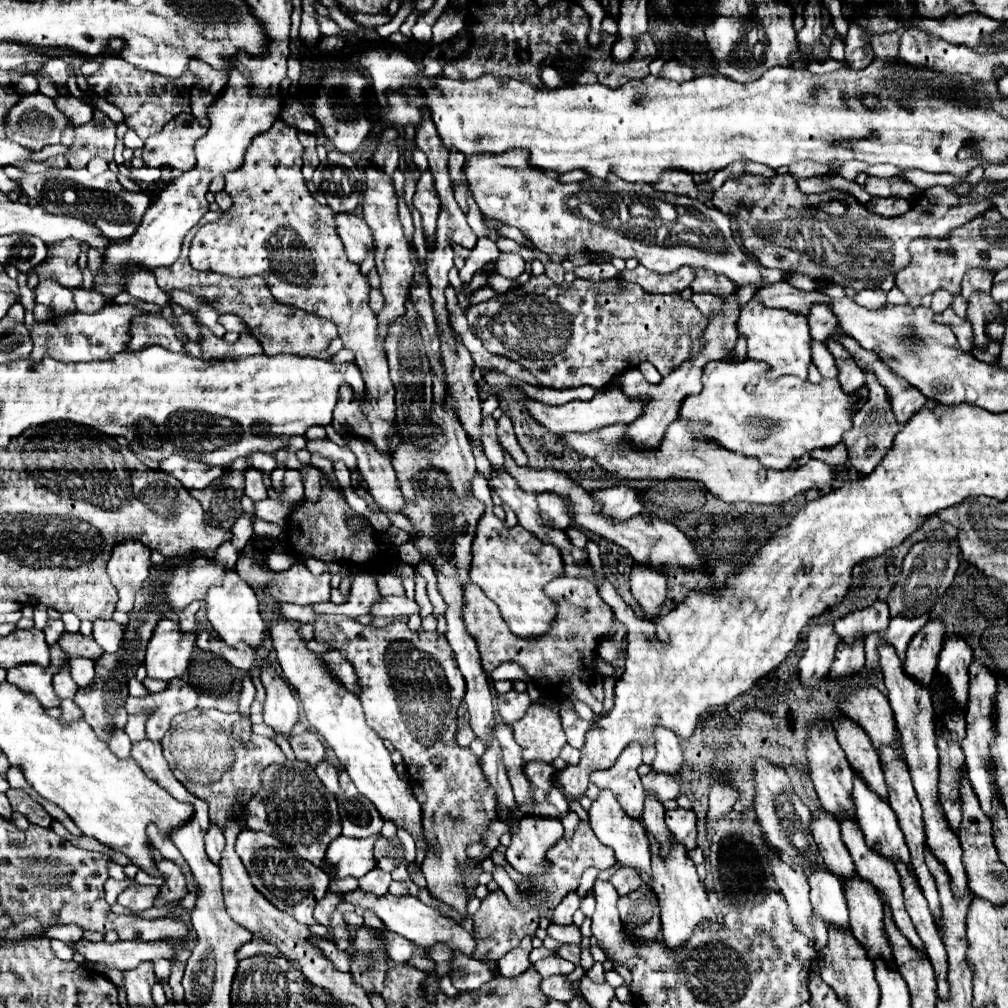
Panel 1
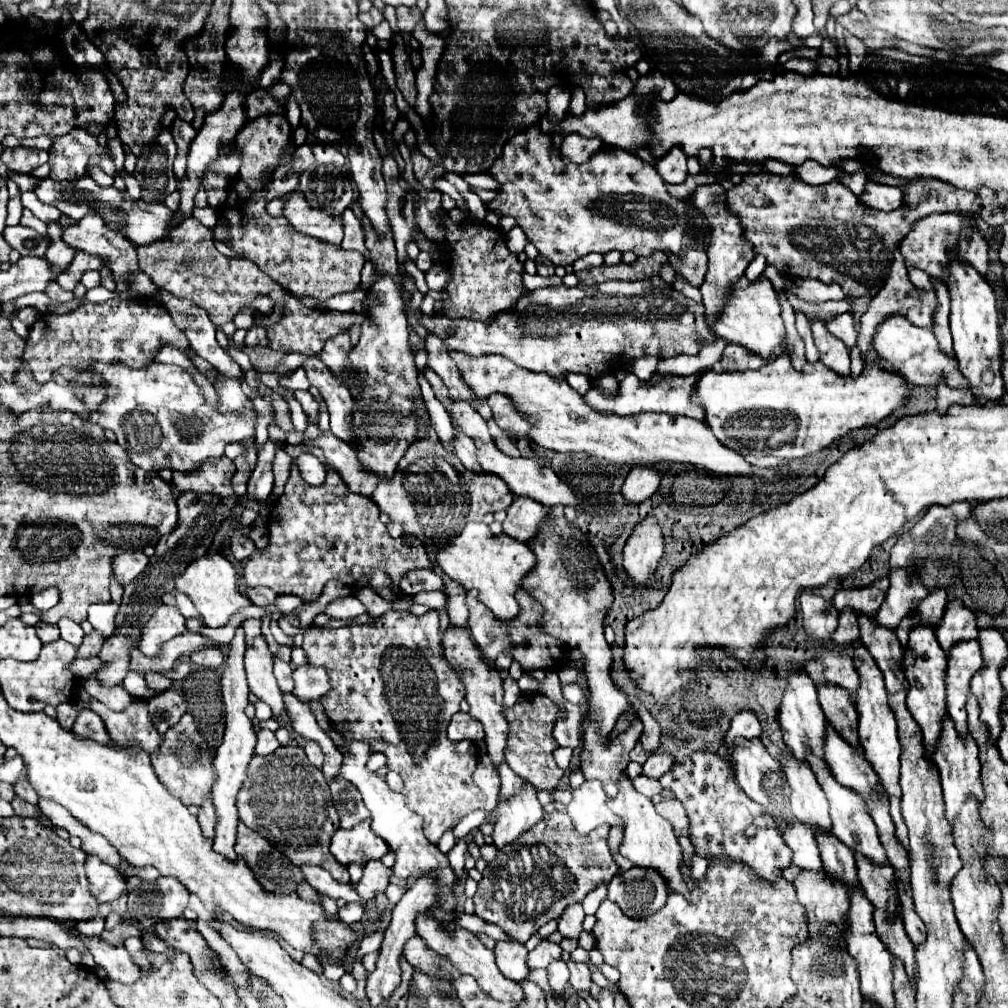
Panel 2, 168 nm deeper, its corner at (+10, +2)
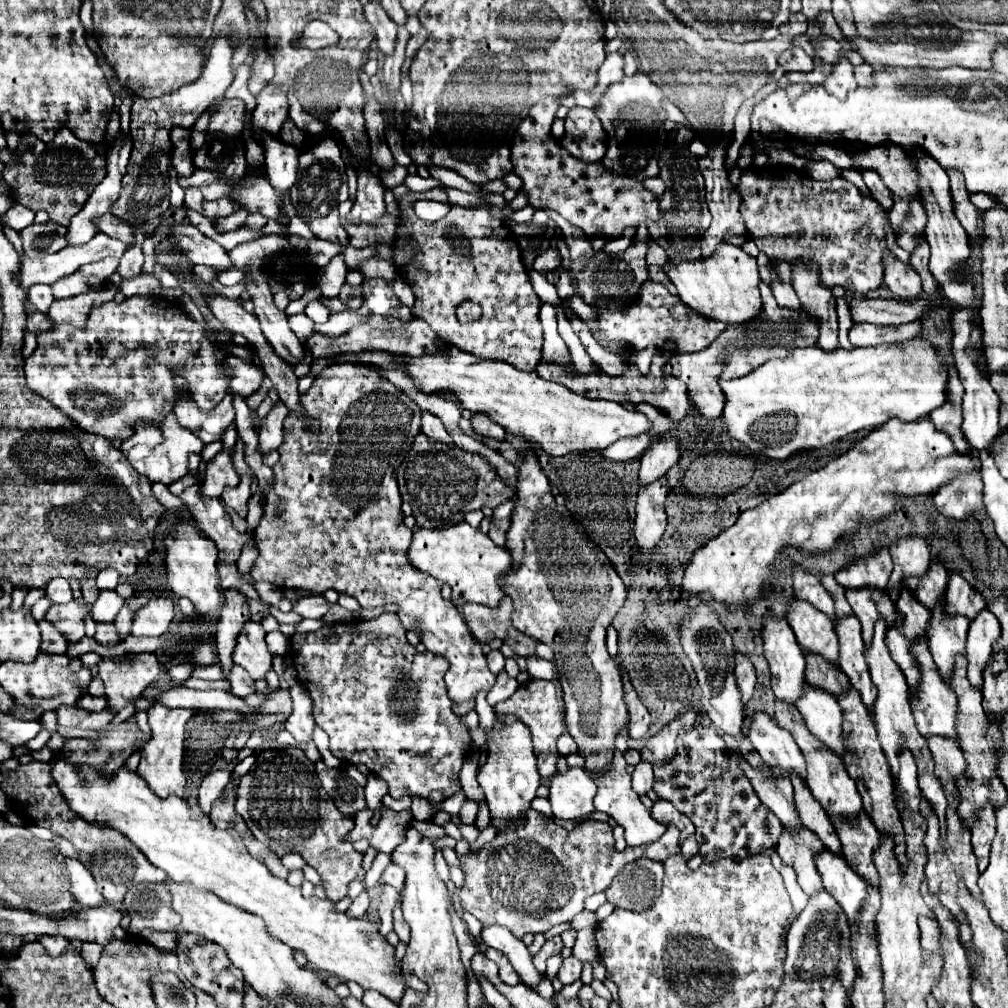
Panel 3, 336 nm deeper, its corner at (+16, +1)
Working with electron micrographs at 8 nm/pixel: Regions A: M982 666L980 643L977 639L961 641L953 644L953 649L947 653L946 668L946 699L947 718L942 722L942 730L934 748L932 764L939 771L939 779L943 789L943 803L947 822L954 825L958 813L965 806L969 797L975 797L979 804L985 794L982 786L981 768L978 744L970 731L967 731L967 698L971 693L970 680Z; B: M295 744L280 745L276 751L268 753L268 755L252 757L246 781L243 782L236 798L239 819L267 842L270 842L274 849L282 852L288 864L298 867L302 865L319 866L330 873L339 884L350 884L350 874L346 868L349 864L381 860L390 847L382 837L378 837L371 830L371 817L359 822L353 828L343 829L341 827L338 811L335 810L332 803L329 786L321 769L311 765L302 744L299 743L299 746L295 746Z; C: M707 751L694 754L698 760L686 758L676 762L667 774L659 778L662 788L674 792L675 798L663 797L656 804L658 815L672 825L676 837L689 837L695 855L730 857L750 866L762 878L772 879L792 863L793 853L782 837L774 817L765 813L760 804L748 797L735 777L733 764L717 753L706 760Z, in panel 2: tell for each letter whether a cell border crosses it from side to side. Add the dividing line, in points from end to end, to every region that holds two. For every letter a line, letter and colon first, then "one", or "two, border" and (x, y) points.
A: two, border (948, 716), (960, 735), (967, 732)
B: two, border (340, 826), (330, 838), (329, 851), (337, 861), (346, 866)
C: two, border (675, 796), (685, 809), (688, 818), (689, 836)

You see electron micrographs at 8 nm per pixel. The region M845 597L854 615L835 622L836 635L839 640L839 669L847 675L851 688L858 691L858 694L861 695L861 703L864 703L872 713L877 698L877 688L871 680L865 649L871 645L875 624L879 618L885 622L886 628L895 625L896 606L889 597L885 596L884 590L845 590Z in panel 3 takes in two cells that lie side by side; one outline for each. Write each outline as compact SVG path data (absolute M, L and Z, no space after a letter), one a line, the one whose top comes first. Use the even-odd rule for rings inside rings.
M845 590L845 597L854 616L860 621L861 635L866 648L871 645L875 624L879 618L885 622L886 628L895 625L896 606L885 596L884 590Z
M854 615L849 616L835 622L835 630L839 640L839 669L847 675L851 688L858 691L861 703L872 713L877 688L871 680L860 621Z

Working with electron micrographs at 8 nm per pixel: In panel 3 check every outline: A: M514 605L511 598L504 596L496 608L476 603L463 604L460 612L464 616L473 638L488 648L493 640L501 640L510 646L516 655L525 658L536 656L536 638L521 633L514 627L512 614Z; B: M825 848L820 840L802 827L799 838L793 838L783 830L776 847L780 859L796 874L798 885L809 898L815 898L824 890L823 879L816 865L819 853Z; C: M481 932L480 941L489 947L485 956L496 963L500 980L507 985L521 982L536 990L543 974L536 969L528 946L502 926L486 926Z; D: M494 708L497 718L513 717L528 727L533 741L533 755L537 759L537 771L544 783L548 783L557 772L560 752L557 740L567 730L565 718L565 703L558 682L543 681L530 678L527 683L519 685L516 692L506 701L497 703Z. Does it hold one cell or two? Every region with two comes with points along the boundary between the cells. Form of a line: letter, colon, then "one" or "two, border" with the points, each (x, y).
A: one
B: one
C: two, border (489, 948), (492, 947), (499, 950), (505, 955), (520, 981)
D: one

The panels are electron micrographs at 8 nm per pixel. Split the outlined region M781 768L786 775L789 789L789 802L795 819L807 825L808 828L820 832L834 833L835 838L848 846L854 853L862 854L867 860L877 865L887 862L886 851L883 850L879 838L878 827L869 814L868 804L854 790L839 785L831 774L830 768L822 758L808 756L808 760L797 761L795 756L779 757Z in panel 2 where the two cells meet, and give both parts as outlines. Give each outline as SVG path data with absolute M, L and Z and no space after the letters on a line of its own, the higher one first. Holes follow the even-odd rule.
M795 756L779 757L781 768L786 775L789 789L789 802L795 819L808 828L820 832L831 831L829 804L822 787L818 785L809 761L797 761Z
M808 756L808 761L814 771L818 785L822 787L822 791L824 791L829 804L831 832L834 833L835 838L838 838L839 842L843 842L843 845L848 846L854 853L862 854L863 857L866 857L872 863L885 865L887 862L886 851L883 850L878 827L869 814L866 800L855 793L854 790L847 789L847 786L839 785L838 781L835 781L834 775L831 774L830 768L824 759Z

